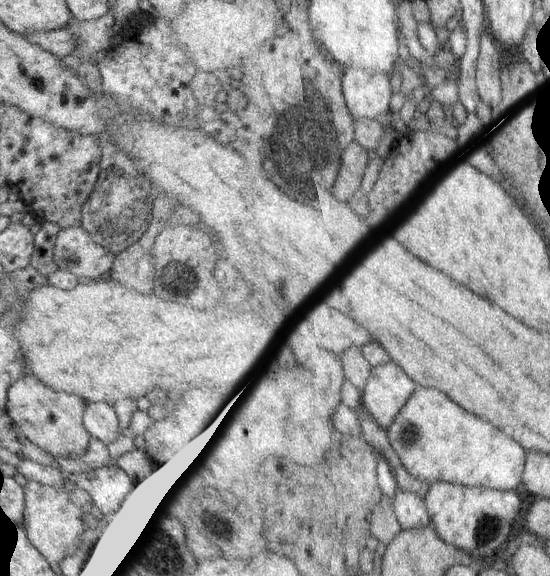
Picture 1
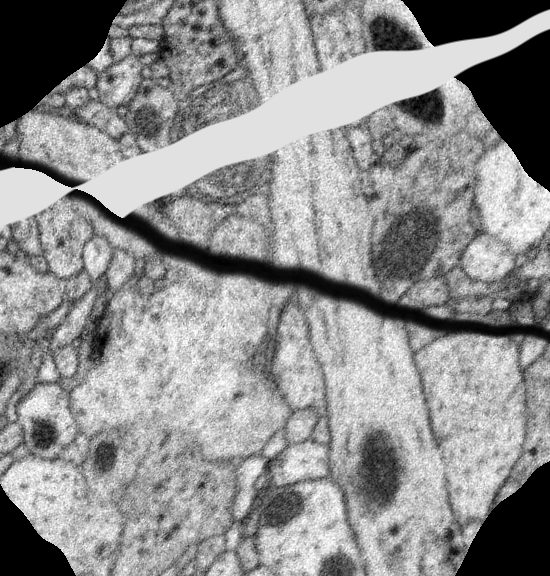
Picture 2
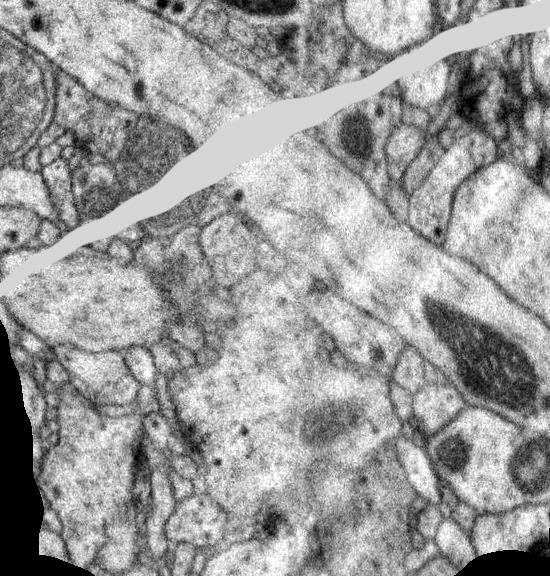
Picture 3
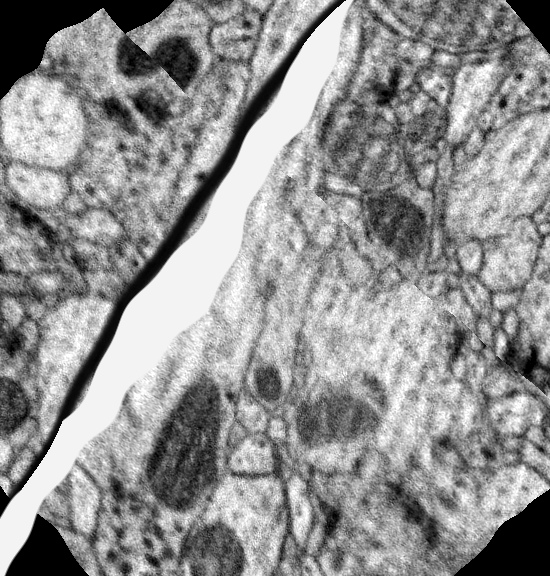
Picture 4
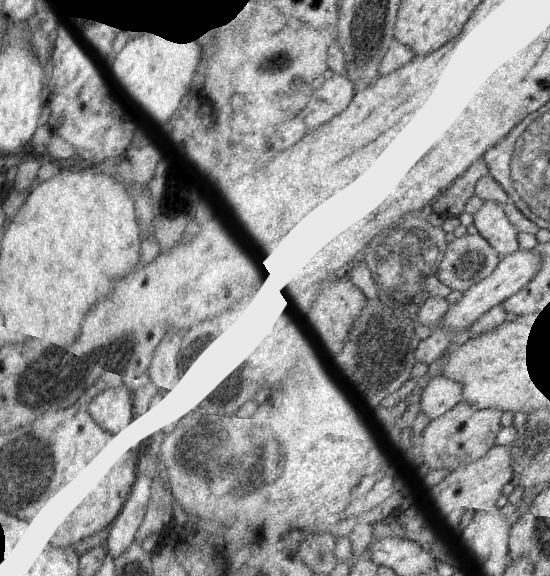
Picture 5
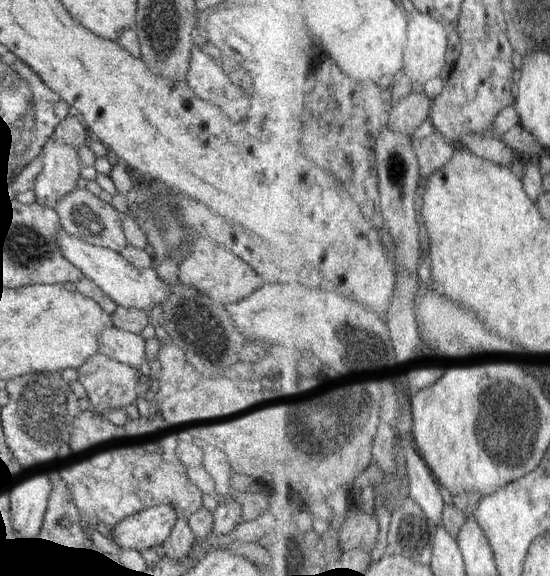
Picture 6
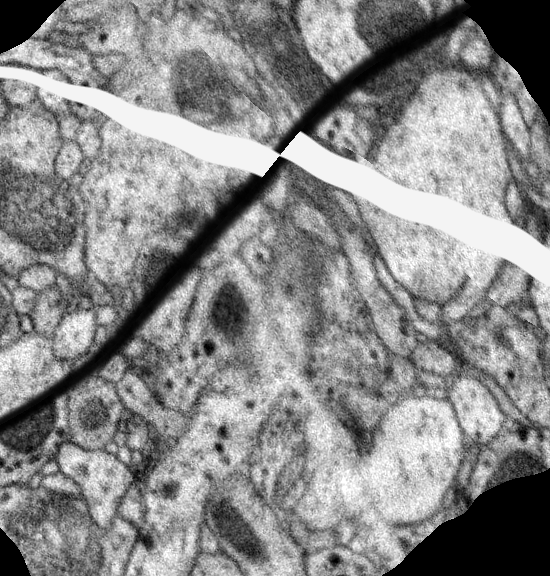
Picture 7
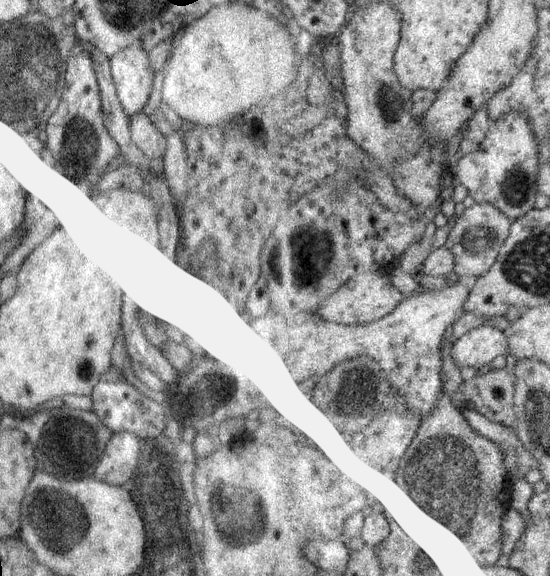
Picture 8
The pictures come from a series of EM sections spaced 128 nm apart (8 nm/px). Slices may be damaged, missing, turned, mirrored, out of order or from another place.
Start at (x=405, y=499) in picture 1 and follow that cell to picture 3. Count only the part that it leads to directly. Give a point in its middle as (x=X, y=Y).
(x=454, y=542)

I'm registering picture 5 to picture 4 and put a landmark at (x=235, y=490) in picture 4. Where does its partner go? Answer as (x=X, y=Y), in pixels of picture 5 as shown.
(x=82, y=429)

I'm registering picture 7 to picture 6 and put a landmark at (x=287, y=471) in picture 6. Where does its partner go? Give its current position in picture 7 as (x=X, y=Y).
(x=153, y=73)

